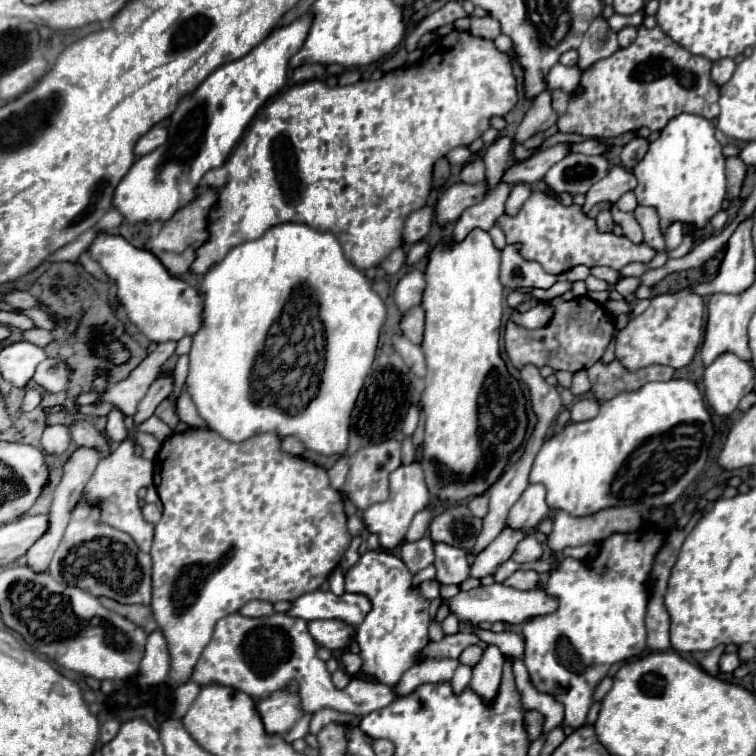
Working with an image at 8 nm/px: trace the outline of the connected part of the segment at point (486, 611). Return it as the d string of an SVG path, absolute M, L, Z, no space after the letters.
M492 583L488 587L476 587L472 591L460 591L454 599L444 601L450 605L450 611L460 619L460 621L472 621L472 623L508 623L508 625L520 625L528 619L540 617L540 615L550 615L554 609L558 609L558 599L550 597L542 587L530 589L530 591L518 591L514 587L502 585L502 583Z

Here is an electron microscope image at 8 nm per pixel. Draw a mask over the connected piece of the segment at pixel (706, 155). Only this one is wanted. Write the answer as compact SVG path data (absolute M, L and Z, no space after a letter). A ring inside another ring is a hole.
M682 113L668 121L658 139L650 143L644 159L632 169L638 179L634 189L638 205L656 209L662 233L666 233L672 223L704 229L710 219L722 211L726 197L726 157L722 155L722 145L714 133L712 121Z

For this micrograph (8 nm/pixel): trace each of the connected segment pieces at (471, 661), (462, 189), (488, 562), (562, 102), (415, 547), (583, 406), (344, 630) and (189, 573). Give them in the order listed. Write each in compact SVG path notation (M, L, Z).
M470 645L462 651L462 655L458 659L460 659L460 663L474 667L478 663L478 657L482 657L482 649L478 645Z
M480 181L476 185L468 185L468 183L450 185L446 191L442 191L436 203L436 219L444 225L456 221L464 209L482 201L482 197L486 195L486 189L490 189L486 181Z
M504 529L482 553L478 553L476 561L472 563L472 577L482 579L486 575L494 575L496 569L510 559L510 555L516 549L516 543L524 537L522 531L512 531L512 529Z
M554 89L554 91L552 91L552 107L556 109L558 115L562 115L562 113L566 111L566 107L568 107L568 99L570 99L570 95L564 93L562 89Z
M428 537L418 541L404 541L400 545L400 557L412 573L418 573L434 561L434 543Z
M582 397L580 401L574 403L574 407L570 409L572 413L572 421L588 421L590 417L596 417L598 415L598 401L594 399L588 399L588 397Z
M338 619L328 621L308 621L308 631L314 637L316 645L326 649L342 649L346 643L350 643L350 635L354 633L352 625L346 625Z
M190 429L184 433L172 433L160 447L158 455L154 457L154 485L156 491L160 495L160 501L164 505L162 511L162 519L156 525L154 531L154 545L152 545L152 613L154 619L158 623L158 627L162 629L168 647L170 647L170 657L172 657L172 667L170 667L170 685L176 687L184 681L190 679L192 667L198 661L202 649L210 643L214 625L230 615L236 613L238 609L242 609L242 605L246 605L248 601L260 599L260 601L268 601L268 603L276 603L276 601L294 601L296 597L316 591L328 577L330 573L338 567L344 551L350 547L350 531L348 531L348 517L344 513L344 503L340 493L330 485L328 481L328 471L316 463L312 463L310 459L304 457L294 457L286 451L280 449L280 437L278 433L258 433L242 443L232 443L222 439L216 431L212 429Z

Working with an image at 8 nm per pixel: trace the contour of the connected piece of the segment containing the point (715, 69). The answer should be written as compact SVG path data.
M718 59L714 65L712 65L712 81L716 83L716 85L724 85L730 77L732 77L732 73L734 73L734 69L736 69L736 63L732 61L732 59Z

